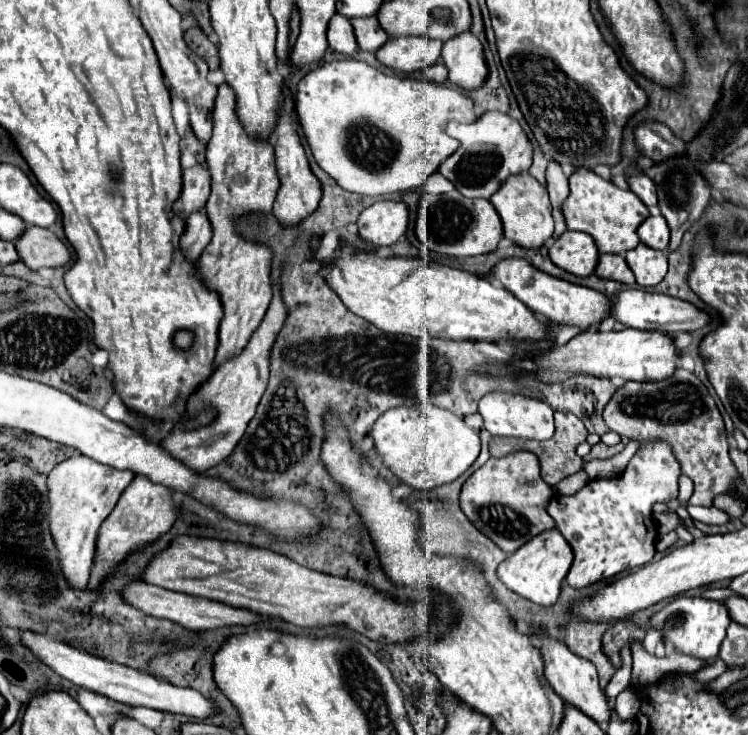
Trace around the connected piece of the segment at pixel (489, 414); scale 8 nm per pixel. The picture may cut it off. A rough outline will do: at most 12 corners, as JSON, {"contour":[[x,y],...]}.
{"contour":[[486,393],[478,413],[498,437],[550,439],[554,411],[520,394]]}

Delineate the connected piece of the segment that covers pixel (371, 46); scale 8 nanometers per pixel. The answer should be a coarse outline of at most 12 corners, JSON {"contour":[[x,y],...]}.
{"contour":[[354,17],[356,43],[378,51],[388,39],[376,17]]}

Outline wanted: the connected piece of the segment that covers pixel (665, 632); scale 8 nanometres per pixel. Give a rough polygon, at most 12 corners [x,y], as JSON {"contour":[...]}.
{"contour":[[678,597],[652,625],[678,653],[716,659],[730,625],[722,601]]}

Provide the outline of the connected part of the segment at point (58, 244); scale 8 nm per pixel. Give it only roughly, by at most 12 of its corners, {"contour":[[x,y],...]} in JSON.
{"contour":[[26,227],[16,251],[32,271],[70,261],[50,229]]}

